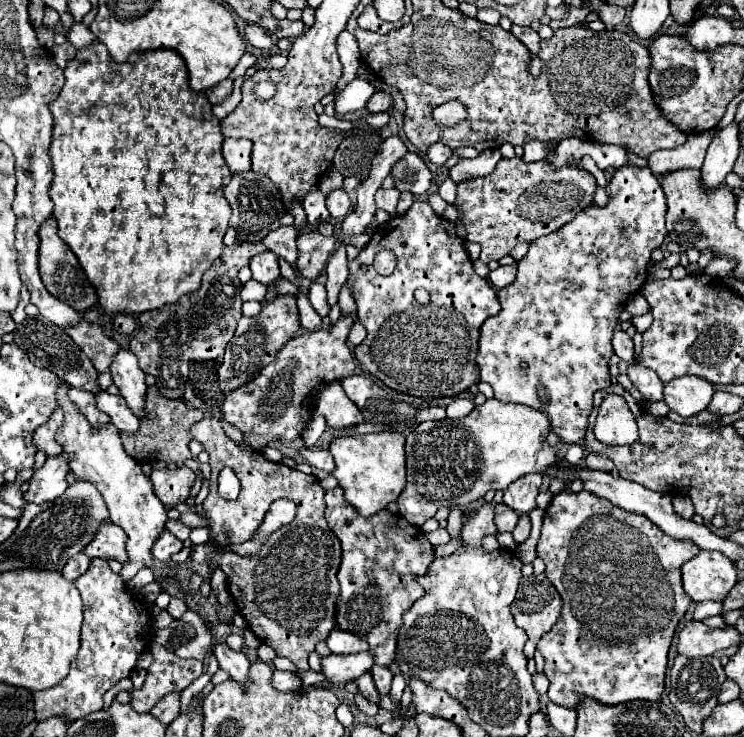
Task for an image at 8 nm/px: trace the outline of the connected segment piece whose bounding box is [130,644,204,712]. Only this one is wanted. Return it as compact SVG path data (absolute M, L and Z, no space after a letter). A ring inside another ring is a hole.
M152 644L154 664L148 668L146 682L140 690L130 692L130 704L136 712L150 712L150 708L168 692L182 692L192 680L196 680L204 666L200 660L178 658L164 646Z

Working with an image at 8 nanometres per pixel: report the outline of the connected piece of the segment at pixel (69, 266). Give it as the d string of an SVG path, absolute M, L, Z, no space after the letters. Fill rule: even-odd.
M50 216L46 218L46 222L40 226L38 232L40 238L40 248L38 248L38 262L40 262L40 276L44 286L50 290L52 296L60 298L62 302L70 304L74 310L78 312L86 312L88 308L92 308L92 304L98 302L96 290L92 288L92 284L88 282L84 270L78 266L78 258L74 256L74 252L68 248L68 244L58 236L56 232L56 220Z

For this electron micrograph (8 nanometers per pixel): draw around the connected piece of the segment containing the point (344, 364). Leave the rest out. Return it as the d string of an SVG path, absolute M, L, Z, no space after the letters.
M340 318L334 326L304 332L286 342L276 358L248 384L224 398L224 418L234 424L244 440L240 446L260 452L276 440L296 440L312 420L318 392L330 382L340 382L354 374L354 356L348 348L352 318Z

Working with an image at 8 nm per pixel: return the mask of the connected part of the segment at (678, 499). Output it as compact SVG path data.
M674 496L672 504L674 504L674 510L680 516L684 516L684 518L692 518L694 516L694 506L692 506L690 498L686 498L686 496Z

